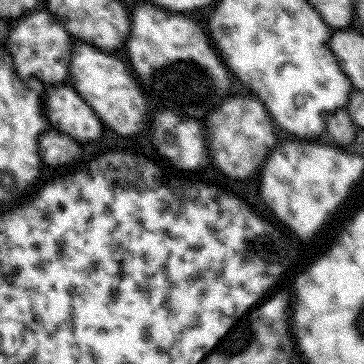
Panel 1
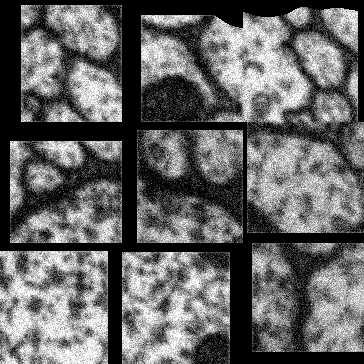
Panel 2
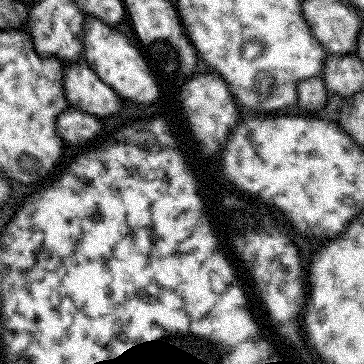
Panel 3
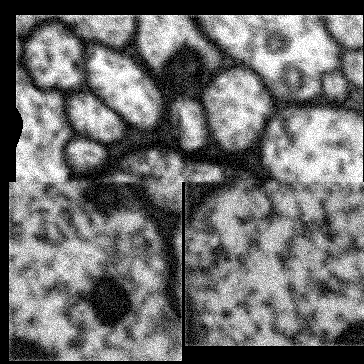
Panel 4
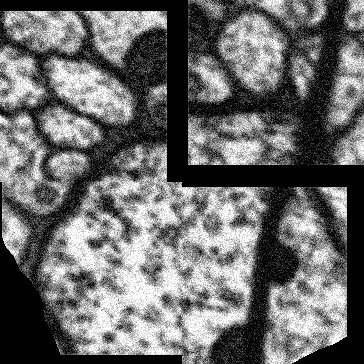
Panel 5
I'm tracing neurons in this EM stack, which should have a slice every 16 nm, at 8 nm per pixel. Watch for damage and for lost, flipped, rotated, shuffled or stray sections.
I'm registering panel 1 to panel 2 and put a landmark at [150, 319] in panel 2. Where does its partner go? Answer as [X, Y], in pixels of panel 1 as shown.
[188, 305]

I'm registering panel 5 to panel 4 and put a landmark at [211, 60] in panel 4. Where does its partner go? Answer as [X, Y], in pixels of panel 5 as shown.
[215, 11]

